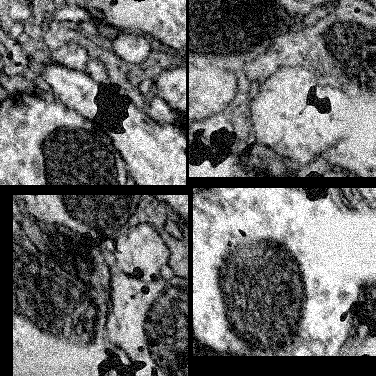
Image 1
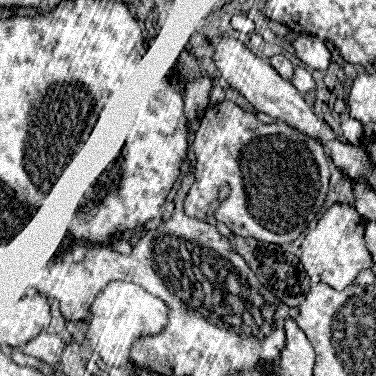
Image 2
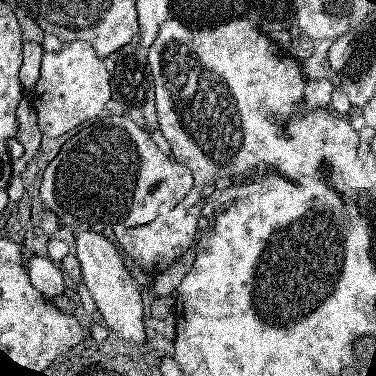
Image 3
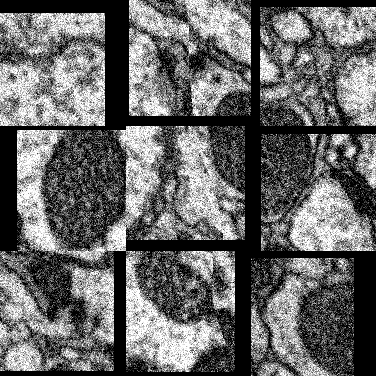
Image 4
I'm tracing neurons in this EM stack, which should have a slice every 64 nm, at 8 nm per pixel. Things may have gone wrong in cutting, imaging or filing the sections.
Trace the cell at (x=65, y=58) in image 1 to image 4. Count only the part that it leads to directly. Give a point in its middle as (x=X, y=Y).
(x=285, y=54)

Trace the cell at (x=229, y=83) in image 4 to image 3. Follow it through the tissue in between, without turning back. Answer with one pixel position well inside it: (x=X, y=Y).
(x=110, y=180)

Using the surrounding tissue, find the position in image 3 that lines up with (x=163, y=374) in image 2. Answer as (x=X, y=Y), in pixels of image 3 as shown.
(x=280, y=43)

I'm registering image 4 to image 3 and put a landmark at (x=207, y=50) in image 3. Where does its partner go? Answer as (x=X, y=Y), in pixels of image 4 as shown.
(x=202, y=342)

